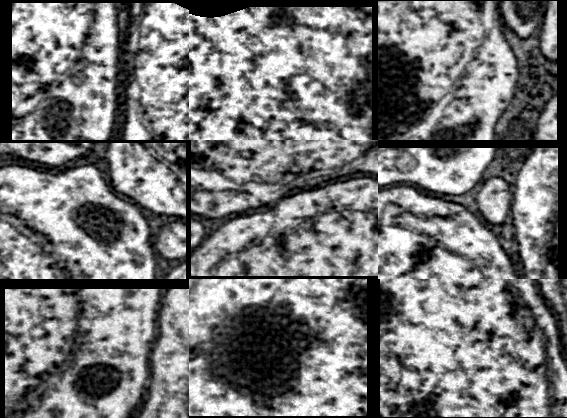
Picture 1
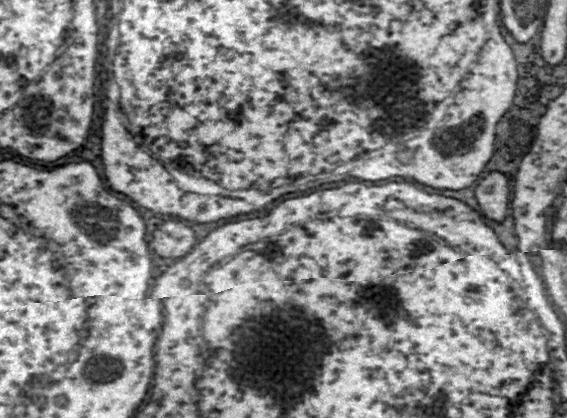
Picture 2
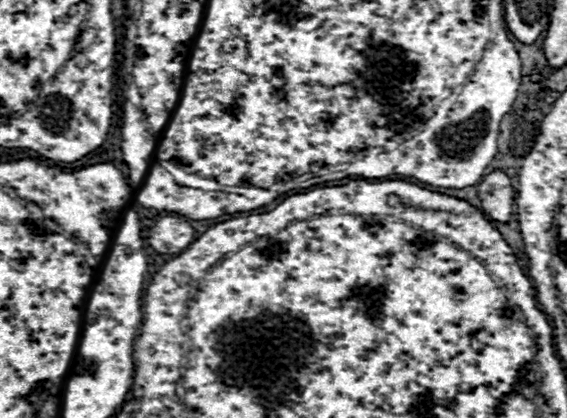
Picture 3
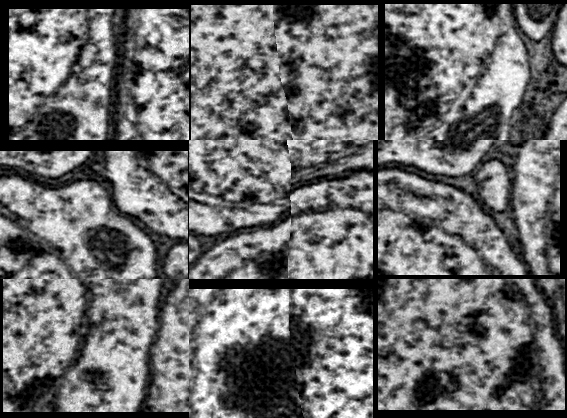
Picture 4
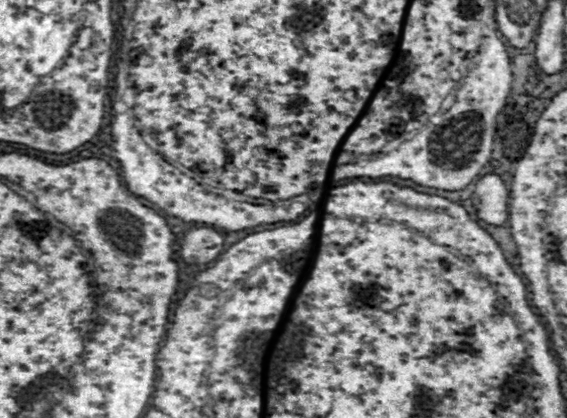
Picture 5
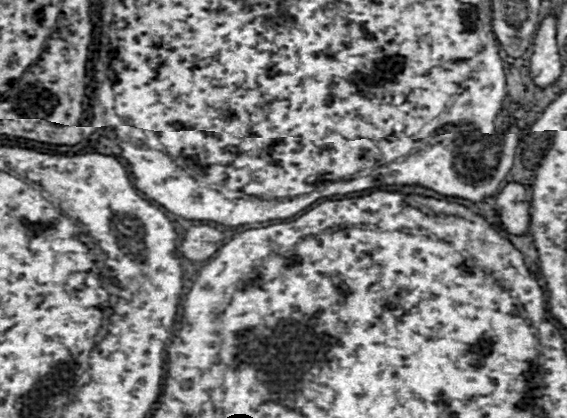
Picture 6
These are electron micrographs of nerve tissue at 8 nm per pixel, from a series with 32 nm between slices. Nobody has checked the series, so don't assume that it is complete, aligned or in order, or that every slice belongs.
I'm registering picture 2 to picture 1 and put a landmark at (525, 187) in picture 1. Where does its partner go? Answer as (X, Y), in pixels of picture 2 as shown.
(525, 180)

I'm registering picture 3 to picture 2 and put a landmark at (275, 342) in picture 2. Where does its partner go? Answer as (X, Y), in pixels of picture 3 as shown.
(259, 341)

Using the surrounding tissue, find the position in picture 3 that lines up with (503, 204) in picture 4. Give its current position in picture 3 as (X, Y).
(508, 218)

